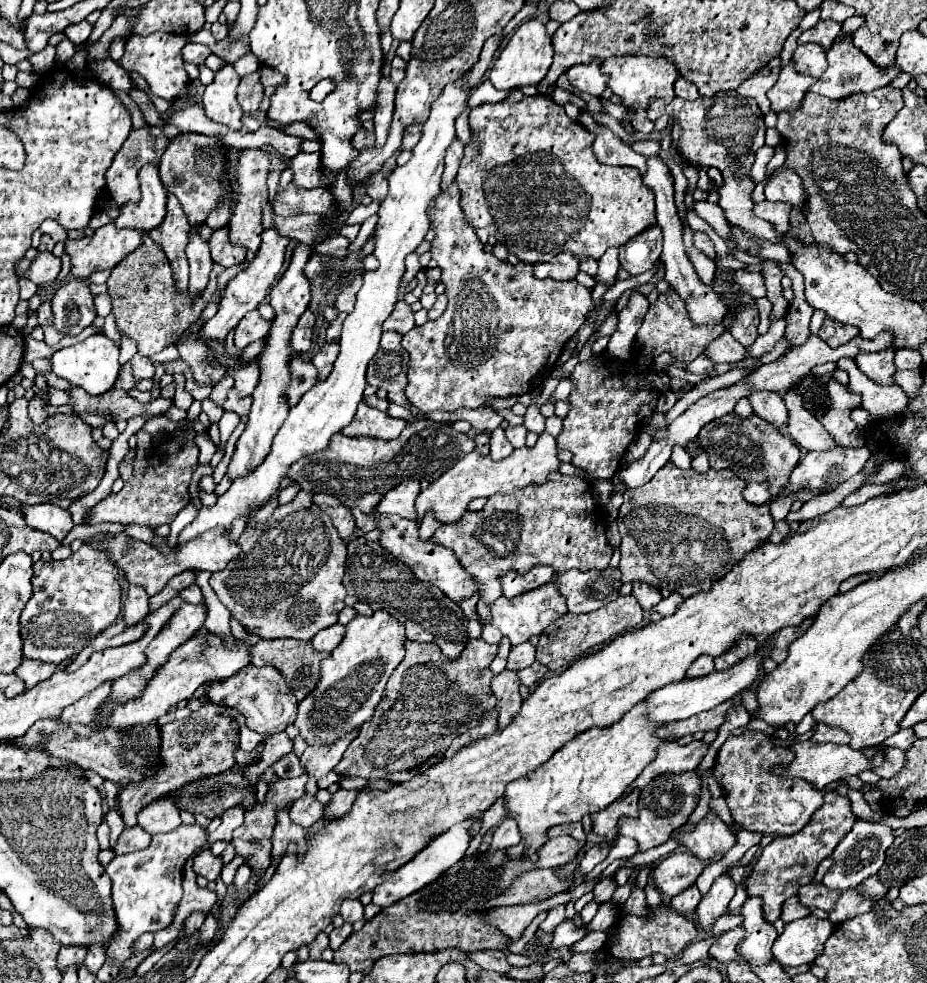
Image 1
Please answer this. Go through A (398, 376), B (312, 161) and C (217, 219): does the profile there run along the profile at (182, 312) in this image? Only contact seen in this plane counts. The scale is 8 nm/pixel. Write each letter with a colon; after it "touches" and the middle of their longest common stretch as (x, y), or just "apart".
A: apart
B: apart
C: apart

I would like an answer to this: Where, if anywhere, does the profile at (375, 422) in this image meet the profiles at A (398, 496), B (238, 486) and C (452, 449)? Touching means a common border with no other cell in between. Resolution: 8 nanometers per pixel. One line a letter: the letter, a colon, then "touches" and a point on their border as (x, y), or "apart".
A: apart
B: touches (353, 416)
C: touches (374, 437)

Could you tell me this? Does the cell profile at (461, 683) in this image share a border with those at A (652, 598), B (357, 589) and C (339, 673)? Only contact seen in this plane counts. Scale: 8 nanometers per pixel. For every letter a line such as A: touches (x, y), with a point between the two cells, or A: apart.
A: apart
B: touches (440, 649)
C: touches (386, 685)

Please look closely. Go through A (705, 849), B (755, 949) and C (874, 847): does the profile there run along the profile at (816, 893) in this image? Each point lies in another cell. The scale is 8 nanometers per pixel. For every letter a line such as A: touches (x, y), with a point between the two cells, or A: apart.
A: apart
B: apart
C: touches (830, 887)

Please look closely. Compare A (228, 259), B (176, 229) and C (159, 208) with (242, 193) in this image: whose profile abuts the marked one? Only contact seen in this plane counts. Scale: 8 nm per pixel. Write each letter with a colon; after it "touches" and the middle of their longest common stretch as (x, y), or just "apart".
A: touches (233, 244)
B: apart
C: apart

